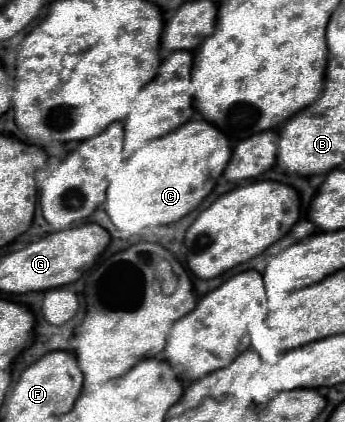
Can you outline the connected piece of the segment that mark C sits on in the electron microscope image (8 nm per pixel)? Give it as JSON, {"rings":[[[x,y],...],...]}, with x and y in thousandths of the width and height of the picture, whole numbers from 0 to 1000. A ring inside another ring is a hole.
{"rings":[[[351,284],[351,294],[357,294],[357,355],[351,355],[357,384],[316,393],[316,408],[304,408],[322,417],[322,427],[310,441],[310,469],[293,493],[316,507],[339,545],[368,550],[380,559],[403,555],[409,540],[501,531],[525,521],[536,507],[548,507],[559,493],[571,493],[588,479],[588,469],[617,450],[629,422],[646,412],[646,398],[658,393],[658,379],[670,374],[658,327],[594,284],[548,284],[542,294],[519,299],[501,313],[484,313],[467,327],[414,332],[414,341],[403,341],[380,360],[368,355],[368,284]]]}

